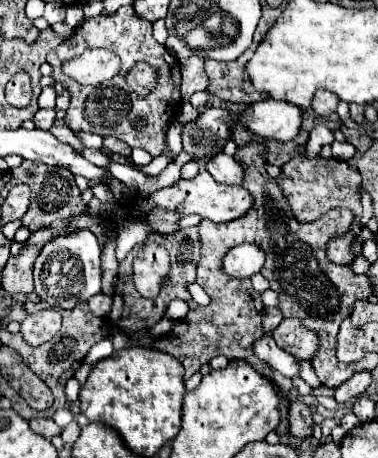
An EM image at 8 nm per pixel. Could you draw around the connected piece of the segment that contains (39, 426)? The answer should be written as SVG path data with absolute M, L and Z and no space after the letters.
M32 418L32 420L28 420L28 424L36 434L40 434L40 436L44 434L46 438L54 438L54 436L62 434L60 426L56 426L56 422L52 418Z

